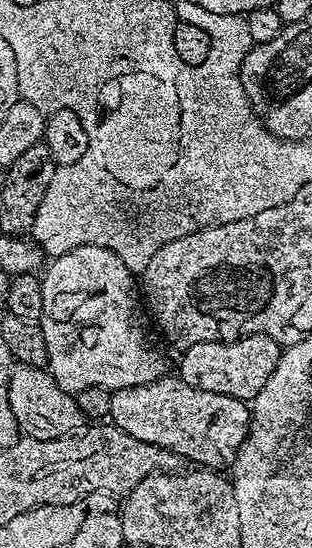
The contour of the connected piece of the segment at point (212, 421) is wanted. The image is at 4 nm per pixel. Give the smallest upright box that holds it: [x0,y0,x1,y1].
[110,377,251,468]

